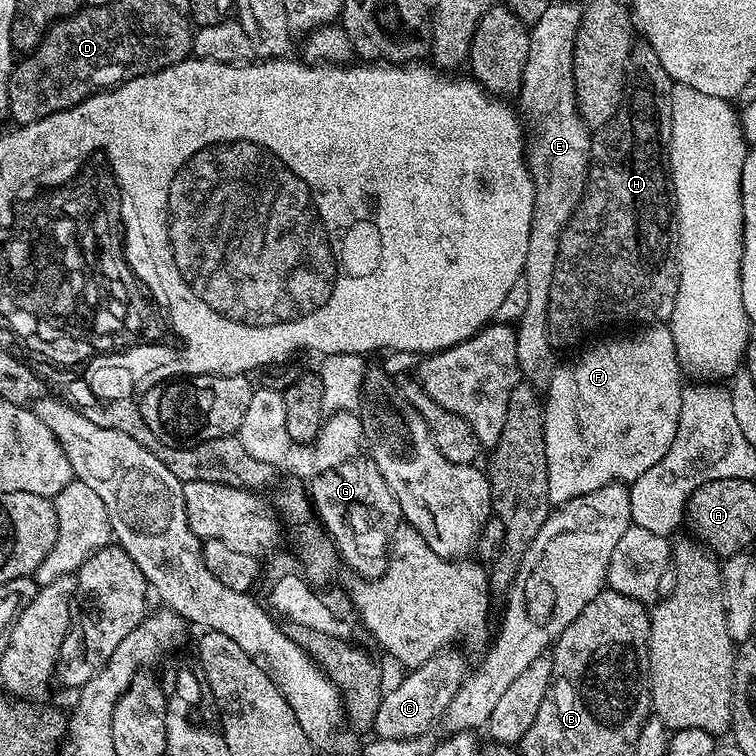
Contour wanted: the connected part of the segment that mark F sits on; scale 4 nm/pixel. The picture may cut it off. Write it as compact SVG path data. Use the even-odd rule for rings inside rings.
M653 324L633 332L633 336L604 340L552 369L542 400L549 505L565 504L607 484L638 479L650 466L662 462L670 442L674 442L684 388L671 327Z

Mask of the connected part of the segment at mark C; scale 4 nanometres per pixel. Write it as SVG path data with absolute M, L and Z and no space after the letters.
M456 650L436 652L422 666L411 669L401 684L381 695L374 732L382 740L410 740L414 736L423 736L435 720L439 721L450 706L454 694L462 686L465 676L470 671L470 664L464 661L464 656Z

